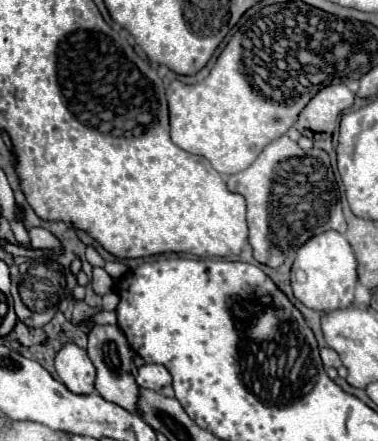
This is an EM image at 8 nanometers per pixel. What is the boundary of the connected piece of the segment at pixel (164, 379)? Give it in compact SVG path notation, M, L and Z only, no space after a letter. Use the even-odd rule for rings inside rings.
M146 364L146 366L138 368L136 382L140 388L150 388L150 390L158 392L162 386L172 384L172 374L160 364Z

